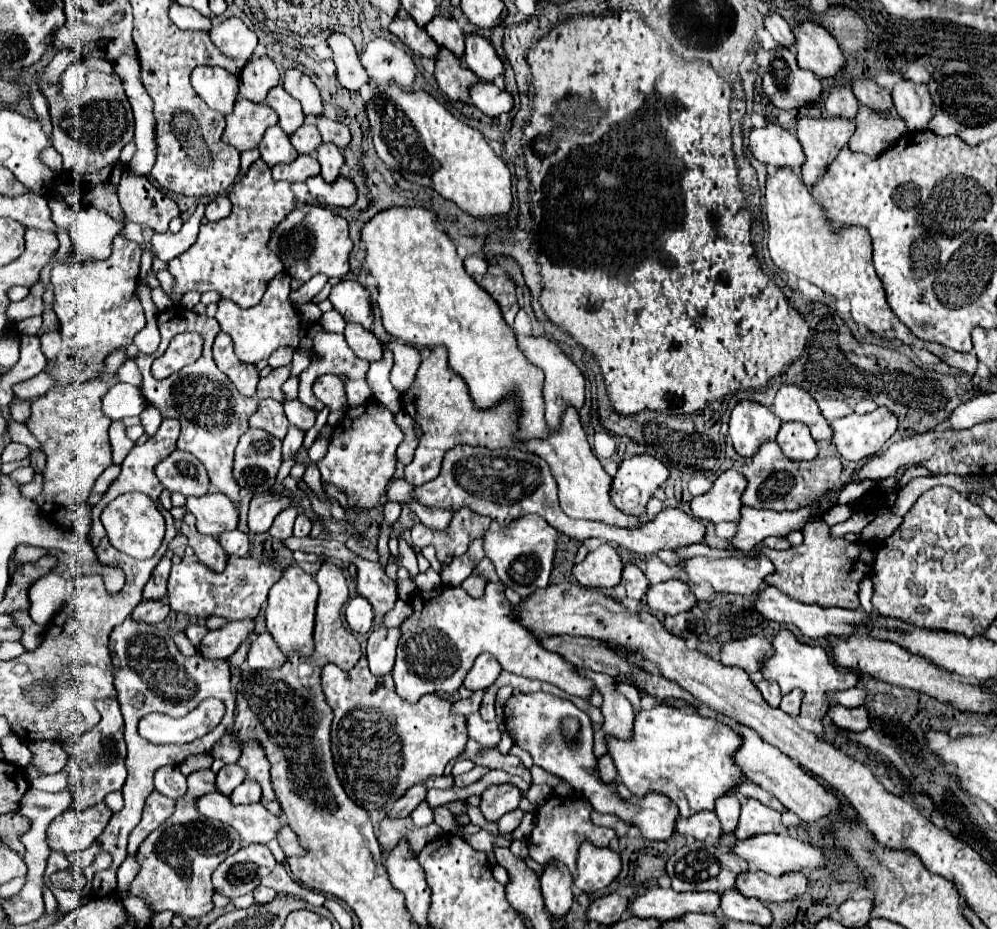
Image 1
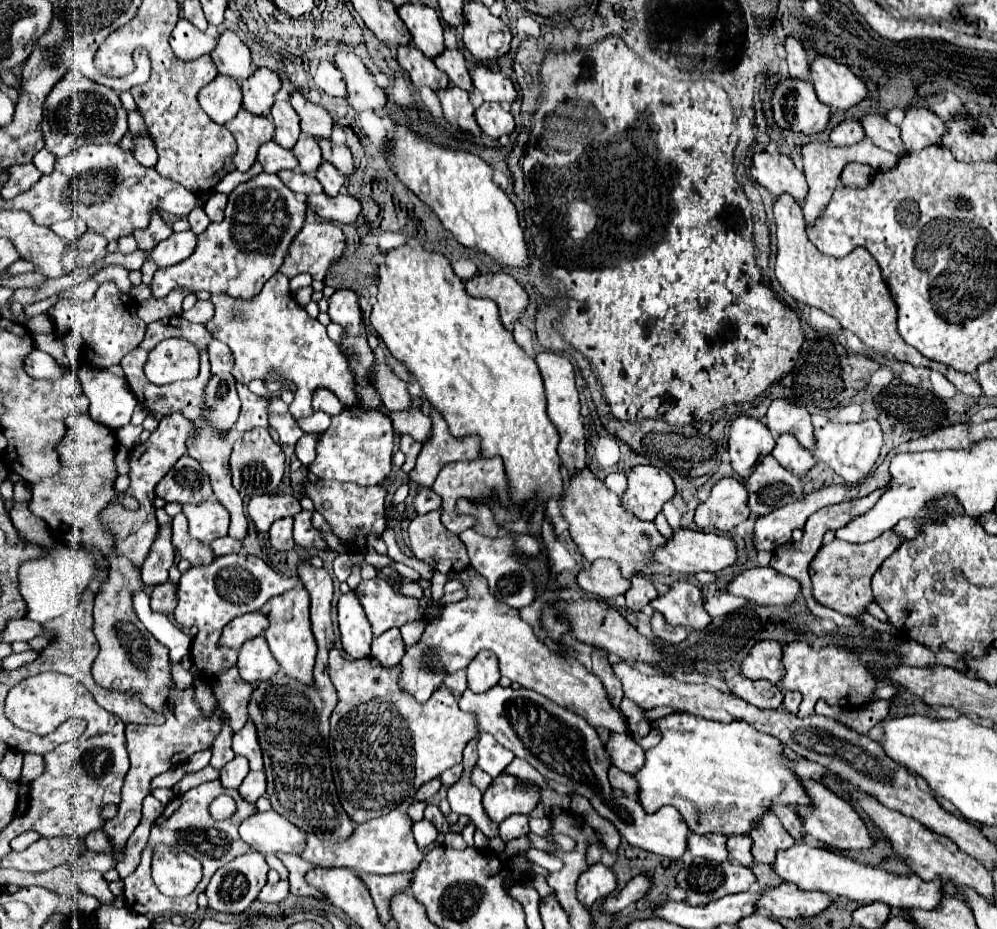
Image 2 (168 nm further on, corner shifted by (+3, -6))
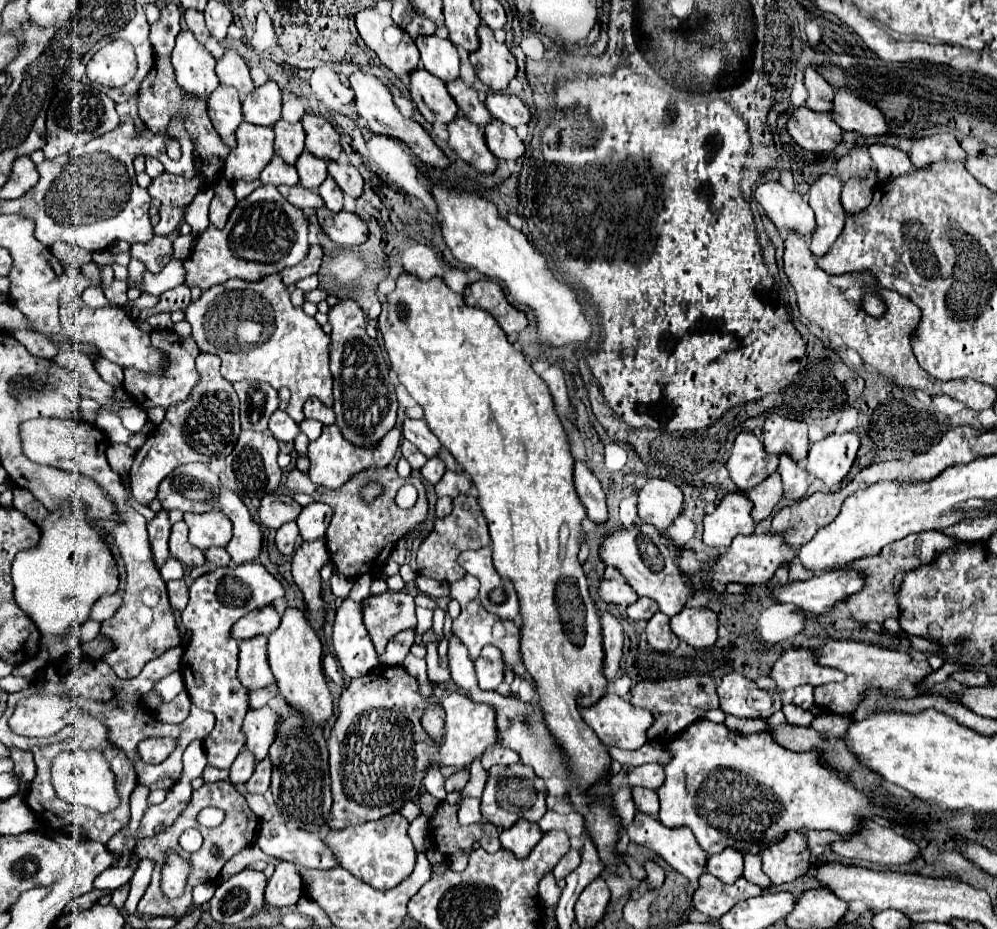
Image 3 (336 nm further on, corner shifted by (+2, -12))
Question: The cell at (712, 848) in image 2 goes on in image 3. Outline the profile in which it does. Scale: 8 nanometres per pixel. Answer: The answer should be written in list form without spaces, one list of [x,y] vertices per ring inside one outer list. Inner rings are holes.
[[[725,849],[717,855],[711,855],[707,859],[707,871],[729,885],[743,875],[743,855],[735,849]]]

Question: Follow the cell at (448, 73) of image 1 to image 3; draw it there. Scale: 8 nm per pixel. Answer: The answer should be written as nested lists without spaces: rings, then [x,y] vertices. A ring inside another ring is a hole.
[[[461,113],[457,119],[447,125],[449,129],[449,147],[471,167],[475,167],[483,175],[491,175],[497,169],[497,157],[493,157],[485,145],[483,131],[465,119]]]

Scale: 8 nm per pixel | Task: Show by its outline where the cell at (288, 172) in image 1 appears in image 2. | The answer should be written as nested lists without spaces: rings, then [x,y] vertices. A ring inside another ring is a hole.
[[[280,171],[280,181],[292,189],[296,195],[310,195],[310,193],[322,193],[322,185],[314,175],[304,175],[302,171]]]

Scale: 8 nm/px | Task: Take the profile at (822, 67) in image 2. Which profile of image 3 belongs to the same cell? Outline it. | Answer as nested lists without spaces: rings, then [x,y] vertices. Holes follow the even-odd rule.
[[[837,91],[833,103],[835,107],[831,117],[843,131],[855,131],[863,137],[879,137],[889,133],[883,113],[855,97],[851,91]]]

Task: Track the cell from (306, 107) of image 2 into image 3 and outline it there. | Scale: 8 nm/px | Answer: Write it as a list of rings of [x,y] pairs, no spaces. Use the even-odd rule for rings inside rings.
[[[305,115],[301,123],[307,133],[305,149],[319,159],[337,161],[343,149],[339,143],[339,133],[333,129],[333,125],[317,115]]]

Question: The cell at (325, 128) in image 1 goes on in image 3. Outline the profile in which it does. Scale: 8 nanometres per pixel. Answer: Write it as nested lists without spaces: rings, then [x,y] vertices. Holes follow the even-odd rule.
[[[327,163],[327,171],[329,175],[335,179],[335,183],[341,187],[343,193],[351,195],[353,199],[361,197],[363,193],[363,179],[359,175],[359,171],[353,165],[341,165],[341,163]]]

